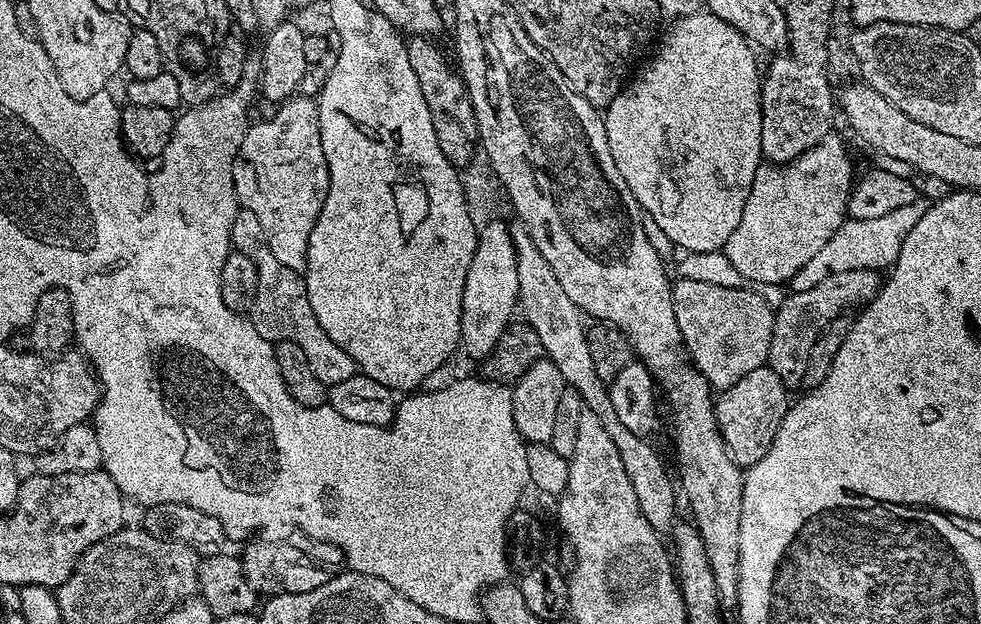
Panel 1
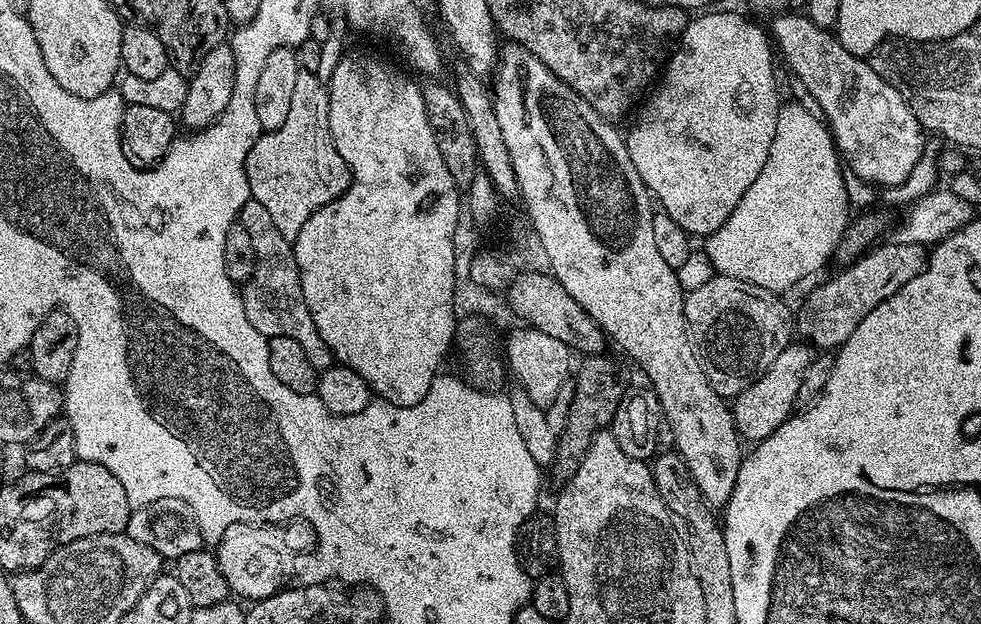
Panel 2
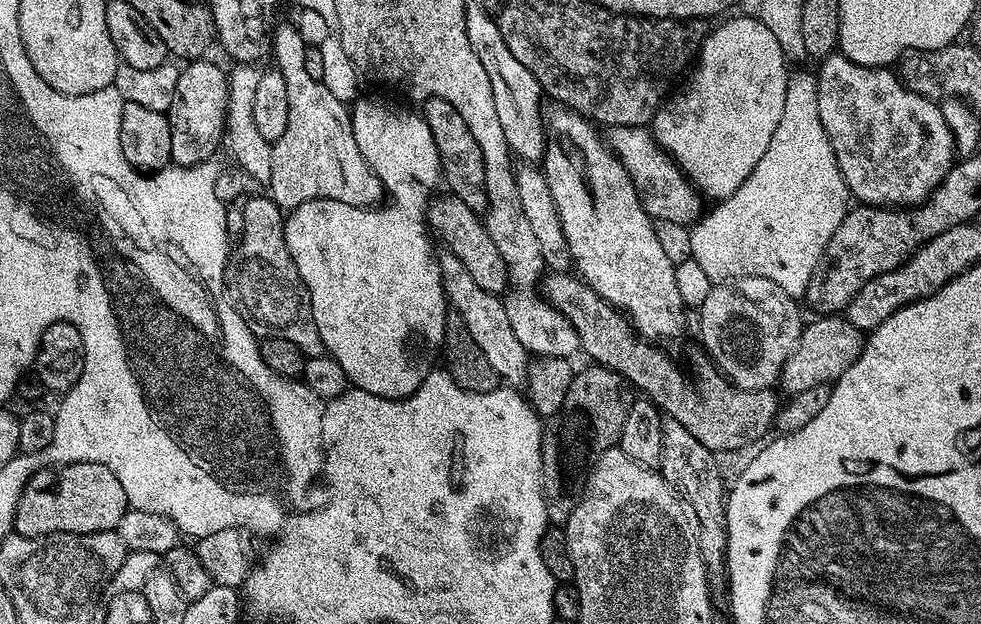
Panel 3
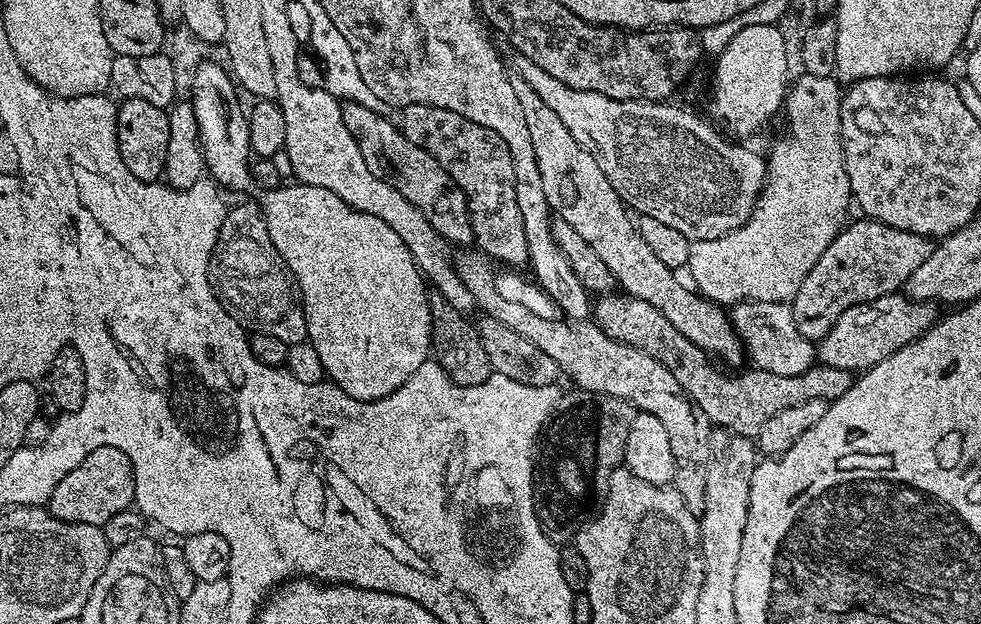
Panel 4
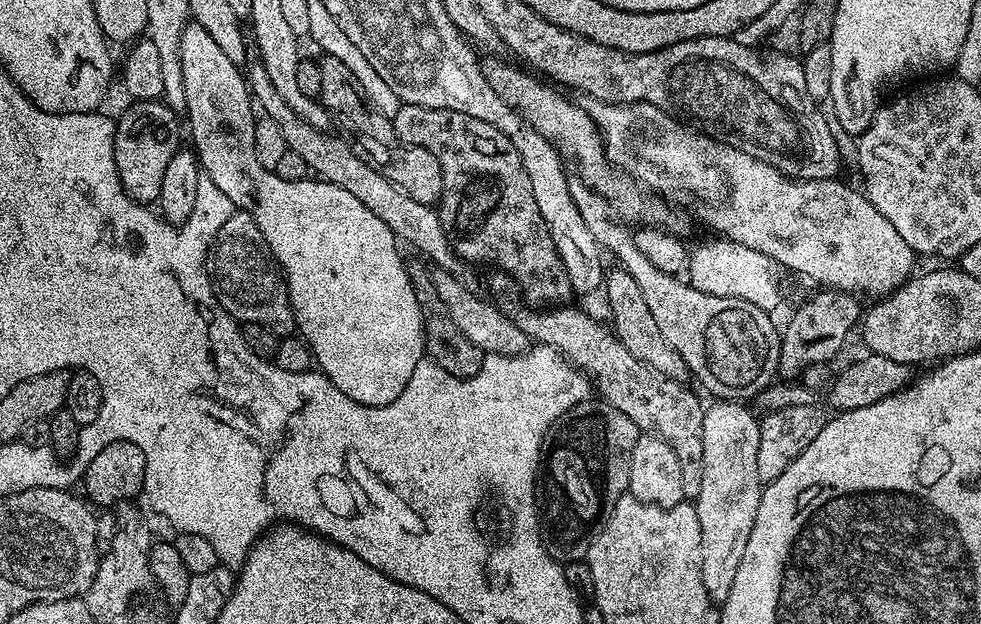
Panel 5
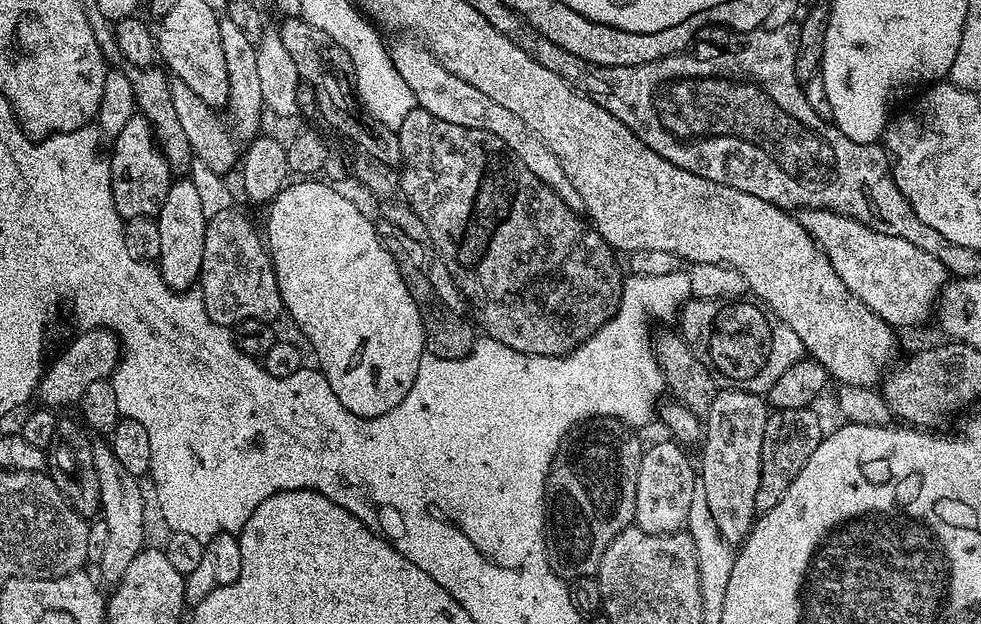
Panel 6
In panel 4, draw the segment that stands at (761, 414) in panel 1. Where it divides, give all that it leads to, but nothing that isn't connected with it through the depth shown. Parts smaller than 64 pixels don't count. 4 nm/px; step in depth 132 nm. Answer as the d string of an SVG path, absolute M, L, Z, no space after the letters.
M904 294L883 296L869 304L850 306L850 310L846 310L846 314L842 314L818 342L819 363L853 374L873 368L878 362L890 358L890 354L902 350L902 346L930 332L938 319L936 308L935 303L909 300Z

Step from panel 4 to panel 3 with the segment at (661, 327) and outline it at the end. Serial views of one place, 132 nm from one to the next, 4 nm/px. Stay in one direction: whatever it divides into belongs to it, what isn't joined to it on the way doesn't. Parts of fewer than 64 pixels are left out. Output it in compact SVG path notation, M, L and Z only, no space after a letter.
M552 272L545 275L542 280L542 292L549 304L552 304L565 316L578 330L578 338L583 355L588 355L589 361L595 362L601 368L609 368L617 372L637 393L643 394L651 400L664 416L674 418L702 442L711 452L736 452L739 448L748 448L751 444L759 445L769 435L773 427L776 414L780 410L781 401L776 400L775 391L769 389L740 389L720 372L712 360L703 351L697 350L692 356L692 384L676 369L676 364L663 352L663 347L649 342L632 327L627 316L618 308L607 304L591 286L585 284L579 275L568 272Z

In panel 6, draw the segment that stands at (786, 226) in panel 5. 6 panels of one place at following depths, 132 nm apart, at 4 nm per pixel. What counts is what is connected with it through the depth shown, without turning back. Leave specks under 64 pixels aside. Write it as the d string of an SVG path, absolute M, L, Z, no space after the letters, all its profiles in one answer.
M809 208L799 213L798 219L801 226L816 239L816 243L827 254L834 270L842 278L846 290L850 290L854 298L858 298L870 310L874 310L874 314L878 314L897 329L904 328L907 324L920 324L927 316L929 319L940 291L950 279L948 269L942 266L938 258L934 258L934 254L918 250L918 246L914 246L914 242L906 242L906 238L882 234L877 228L866 226L853 216L845 216L843 212L831 212L828 208Z

